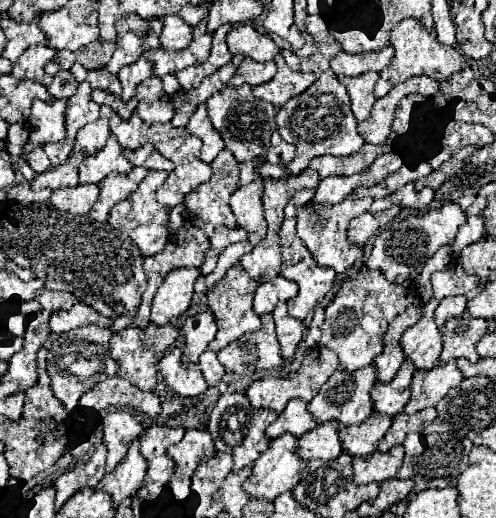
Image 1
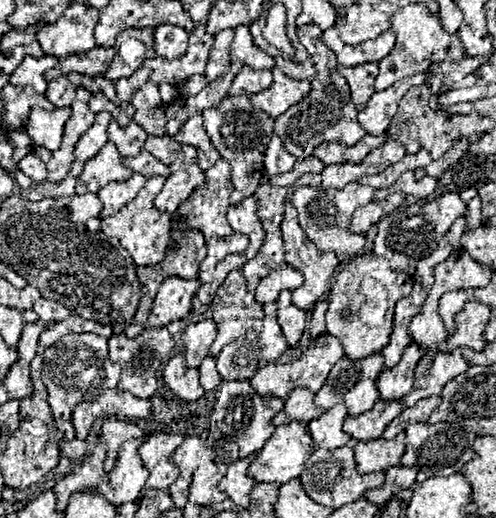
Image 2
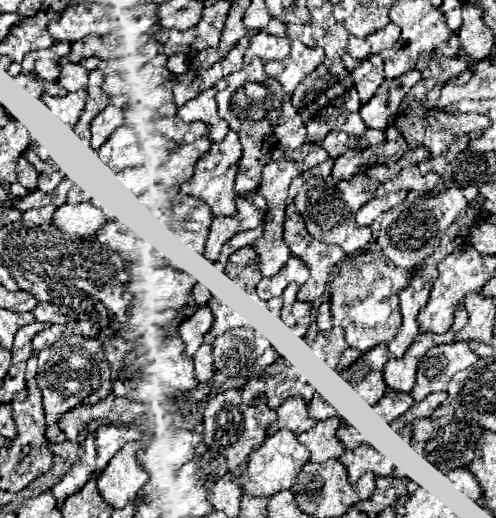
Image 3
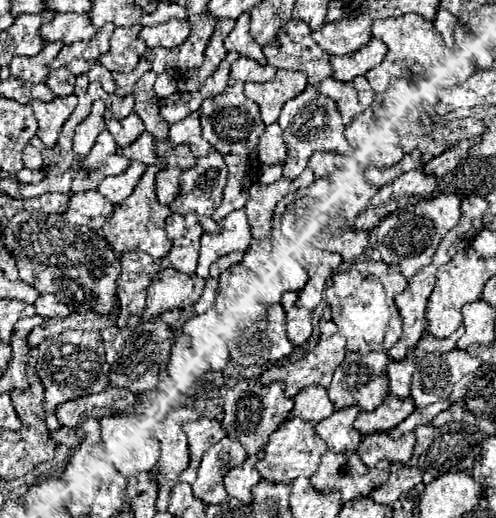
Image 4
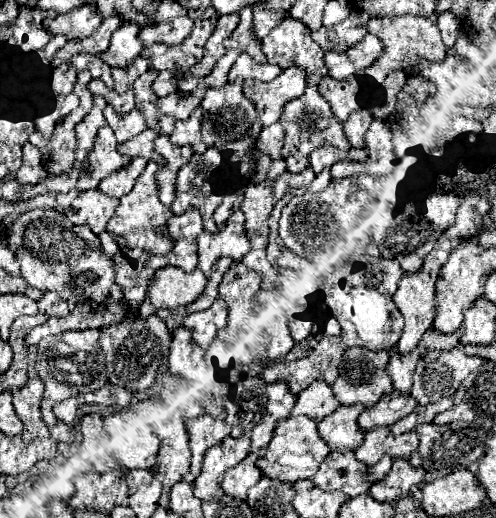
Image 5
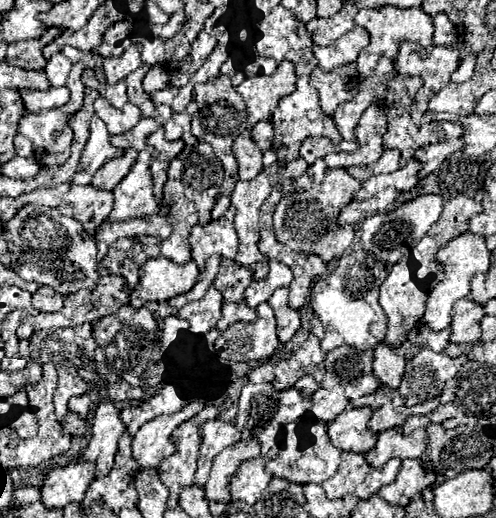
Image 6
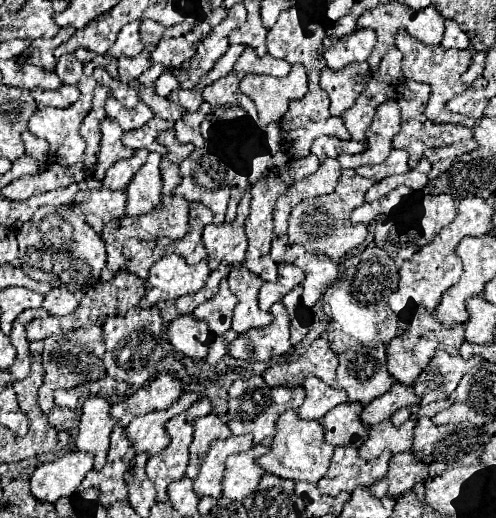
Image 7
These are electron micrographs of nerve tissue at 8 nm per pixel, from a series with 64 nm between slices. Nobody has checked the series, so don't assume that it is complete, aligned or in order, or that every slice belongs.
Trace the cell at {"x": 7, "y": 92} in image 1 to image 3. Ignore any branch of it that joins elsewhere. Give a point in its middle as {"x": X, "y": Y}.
{"x": 30, "y": 85}

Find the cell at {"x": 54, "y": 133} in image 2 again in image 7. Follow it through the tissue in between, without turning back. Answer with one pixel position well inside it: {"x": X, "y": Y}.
{"x": 68, "y": 94}

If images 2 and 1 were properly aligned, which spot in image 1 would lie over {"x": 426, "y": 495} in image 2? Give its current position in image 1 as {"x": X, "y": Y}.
{"x": 424, "y": 504}

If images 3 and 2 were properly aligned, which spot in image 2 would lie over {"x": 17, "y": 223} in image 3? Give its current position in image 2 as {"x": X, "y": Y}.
{"x": 25, "y": 214}

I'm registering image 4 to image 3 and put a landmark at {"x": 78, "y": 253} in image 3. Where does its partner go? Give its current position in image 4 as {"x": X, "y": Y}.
{"x": 81, "y": 243}

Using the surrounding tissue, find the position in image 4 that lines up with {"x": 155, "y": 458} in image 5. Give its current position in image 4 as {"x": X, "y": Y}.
{"x": 155, "y": 457}

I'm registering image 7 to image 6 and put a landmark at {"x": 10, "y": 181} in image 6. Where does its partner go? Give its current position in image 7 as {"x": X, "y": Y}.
{"x": 22, "y": 183}

